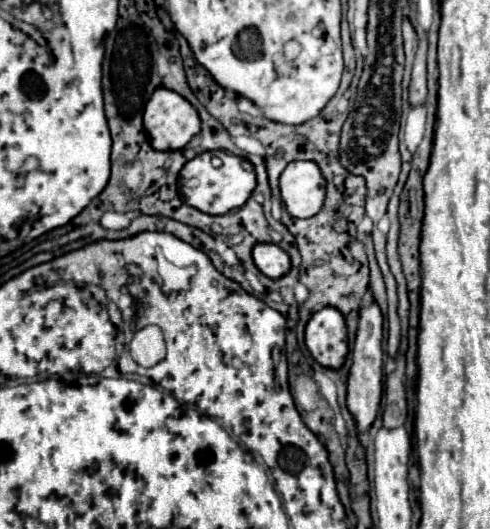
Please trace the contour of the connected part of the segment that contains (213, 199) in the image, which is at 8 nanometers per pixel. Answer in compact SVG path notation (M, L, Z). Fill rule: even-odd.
M223 150L219 152L203 152L199 156L195 156L193 160L189 160L183 170L181 170L181 180L179 180L179 188L181 188L181 196L183 200L205 212L205 214L227 214L229 210L235 210L235 208L241 208L253 188L255 188L255 170L253 170L253 164L239 158L239 156L233 156L233 154L227 154ZM217 156L223 160L223 166L221 168L213 168L211 166L211 158Z

